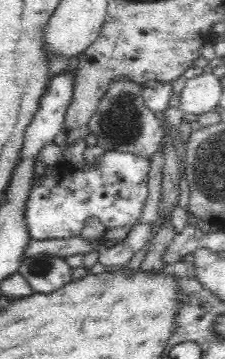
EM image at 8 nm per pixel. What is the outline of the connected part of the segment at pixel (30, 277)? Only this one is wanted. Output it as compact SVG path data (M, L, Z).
M56 255L26 257L17 272L39 294L51 294L73 282L73 268L64 257Z

